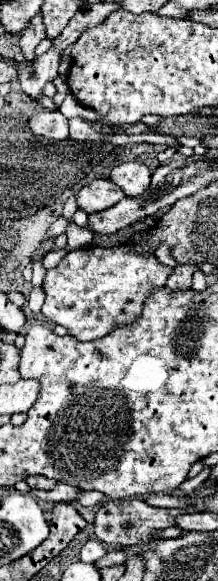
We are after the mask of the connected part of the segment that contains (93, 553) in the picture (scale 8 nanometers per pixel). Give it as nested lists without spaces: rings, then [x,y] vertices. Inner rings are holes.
[[[91,538],[91,540],[87,540],[87,542],[85,542],[85,546],[81,548],[81,552],[79,552],[79,560],[81,560],[81,562],[95,564],[95,562],[97,562],[99,558],[103,558],[105,554],[107,554],[105,546],[103,546],[99,540]]]

